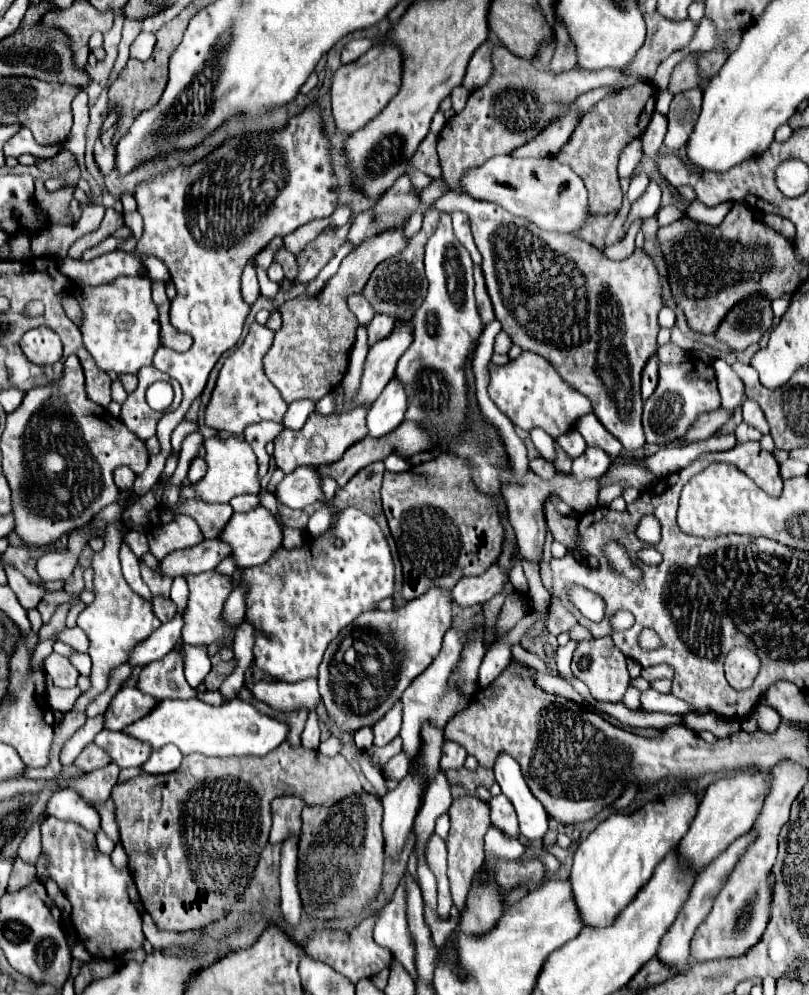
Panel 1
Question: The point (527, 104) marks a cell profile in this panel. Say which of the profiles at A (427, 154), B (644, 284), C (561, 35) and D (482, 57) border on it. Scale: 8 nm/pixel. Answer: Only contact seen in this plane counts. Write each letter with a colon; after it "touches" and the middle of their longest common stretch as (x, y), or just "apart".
A: touches (438, 156)
B: touches (455, 190)
C: touches (560, 72)
D: touches (491, 67)

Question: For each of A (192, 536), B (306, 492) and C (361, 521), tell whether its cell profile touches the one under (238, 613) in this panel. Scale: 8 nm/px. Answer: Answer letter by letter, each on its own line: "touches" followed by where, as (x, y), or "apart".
A: apart
B: apart
C: touches (246, 598)

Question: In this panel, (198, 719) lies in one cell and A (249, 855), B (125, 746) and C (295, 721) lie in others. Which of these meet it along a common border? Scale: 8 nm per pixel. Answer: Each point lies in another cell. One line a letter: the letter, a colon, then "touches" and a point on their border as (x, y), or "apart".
A: touches (235, 756)
B: touches (138, 739)
C: touches (287, 725)

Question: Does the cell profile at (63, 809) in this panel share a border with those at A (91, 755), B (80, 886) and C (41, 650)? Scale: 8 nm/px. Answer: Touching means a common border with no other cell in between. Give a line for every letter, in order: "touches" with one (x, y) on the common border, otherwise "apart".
A: apart
B: touches (71, 821)
C: apart

